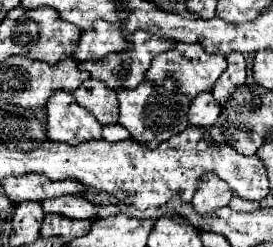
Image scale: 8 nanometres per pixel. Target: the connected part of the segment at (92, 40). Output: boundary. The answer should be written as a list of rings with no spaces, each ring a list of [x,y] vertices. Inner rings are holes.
[[[96,19],[92,25],[92,31],[82,33],[74,57],[78,61],[94,61],[94,59],[106,57],[108,53],[124,51],[128,47],[132,47],[132,43],[126,41],[120,29],[116,29],[114,25],[102,19]]]

